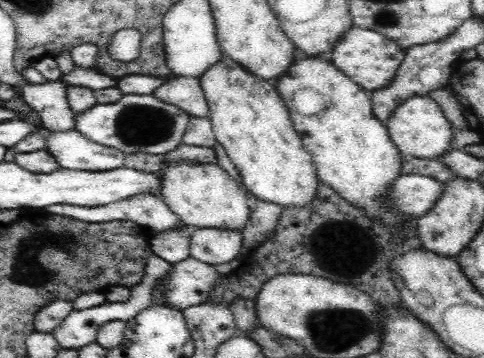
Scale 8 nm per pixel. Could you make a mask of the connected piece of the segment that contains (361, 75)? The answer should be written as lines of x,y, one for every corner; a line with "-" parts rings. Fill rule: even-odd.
353,25
342,35
342,39
334,45
329,59
354,83
357,83
366,91
372,92
382,87
388,87
392,83
392,79
396,77
396,71
398,71
405,55
406,51
402,50
392,39
379,34
377,31

